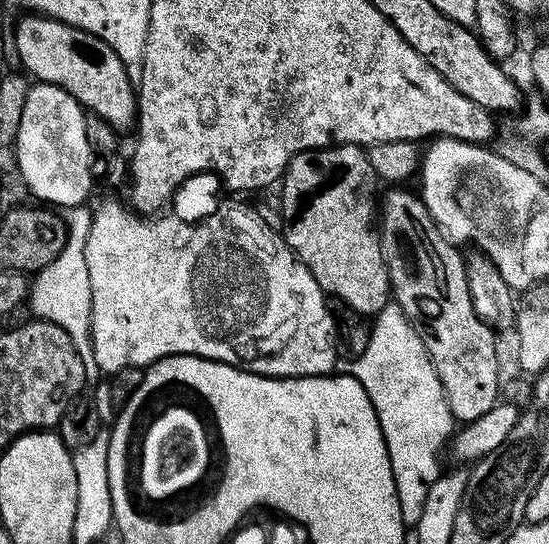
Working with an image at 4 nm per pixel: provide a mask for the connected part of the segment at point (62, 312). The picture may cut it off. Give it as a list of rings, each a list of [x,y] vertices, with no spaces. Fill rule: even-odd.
[[[88,206],[67,209],[66,246],[62,246],[62,254],[58,254],[54,262],[50,262],[31,277],[26,297],[27,307],[32,307],[31,315],[35,319],[54,322],[54,326],[62,326],[62,330],[70,334],[70,342],[74,342],[74,350],[82,354],[88,382],[94,381],[95,376],[101,375],[92,349],[92,295],[90,294],[90,270],[86,270],[86,238],[90,234],[92,213],[93,209]]]

